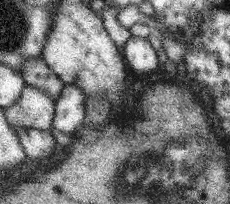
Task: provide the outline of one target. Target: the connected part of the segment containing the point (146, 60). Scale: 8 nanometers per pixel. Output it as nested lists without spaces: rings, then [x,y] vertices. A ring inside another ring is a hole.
[[[129,36],[122,47],[122,55],[134,77],[150,73],[157,67],[156,52],[146,38]]]

